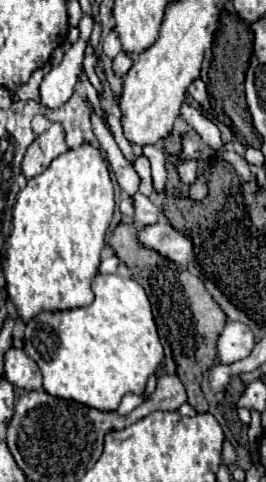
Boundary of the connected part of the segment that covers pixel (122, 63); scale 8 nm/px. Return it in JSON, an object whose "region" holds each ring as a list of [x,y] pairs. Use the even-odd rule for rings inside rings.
{"region":[[[121,51],[121,53],[113,59],[113,71],[115,71],[117,75],[121,75],[121,77],[125,77],[125,73],[131,69],[131,65],[133,65],[133,59],[131,59],[131,55],[127,55],[125,51]]]}

